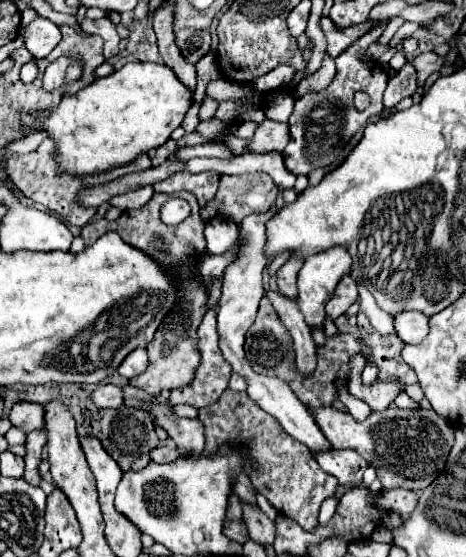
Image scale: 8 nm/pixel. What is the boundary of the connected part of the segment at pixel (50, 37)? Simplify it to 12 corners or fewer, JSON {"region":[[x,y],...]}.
{"region":[[47,18],[21,24],[19,36],[35,58],[47,56],[61,40]]}

